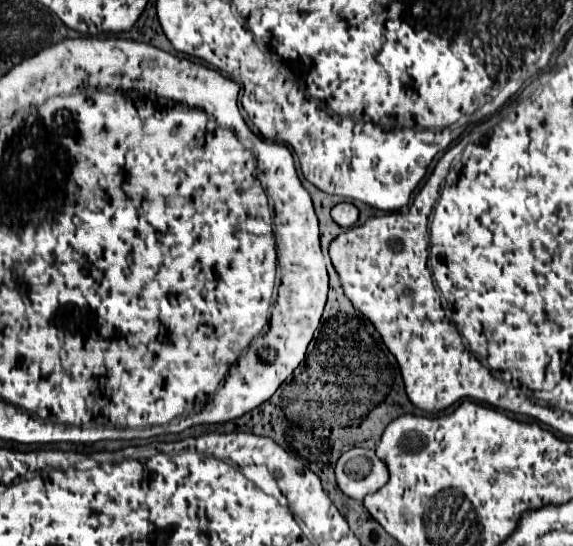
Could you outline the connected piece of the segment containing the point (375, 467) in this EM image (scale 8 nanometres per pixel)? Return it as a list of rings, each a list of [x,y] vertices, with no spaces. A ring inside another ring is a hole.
[[[353,447],[343,453],[335,465],[335,477],[339,489],[351,499],[363,499],[369,493],[381,489],[389,475],[383,461],[373,449]]]

